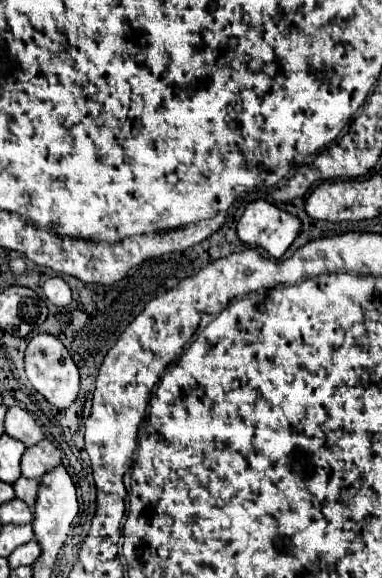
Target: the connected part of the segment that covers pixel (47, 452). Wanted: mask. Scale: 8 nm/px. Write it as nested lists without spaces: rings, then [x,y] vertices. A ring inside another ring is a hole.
[[[43,439],[41,443],[37,443],[35,447],[29,447],[21,459],[21,471],[23,471],[23,477],[27,479],[41,479],[45,473],[49,473],[51,469],[59,467],[61,463],[61,453],[59,449]]]

